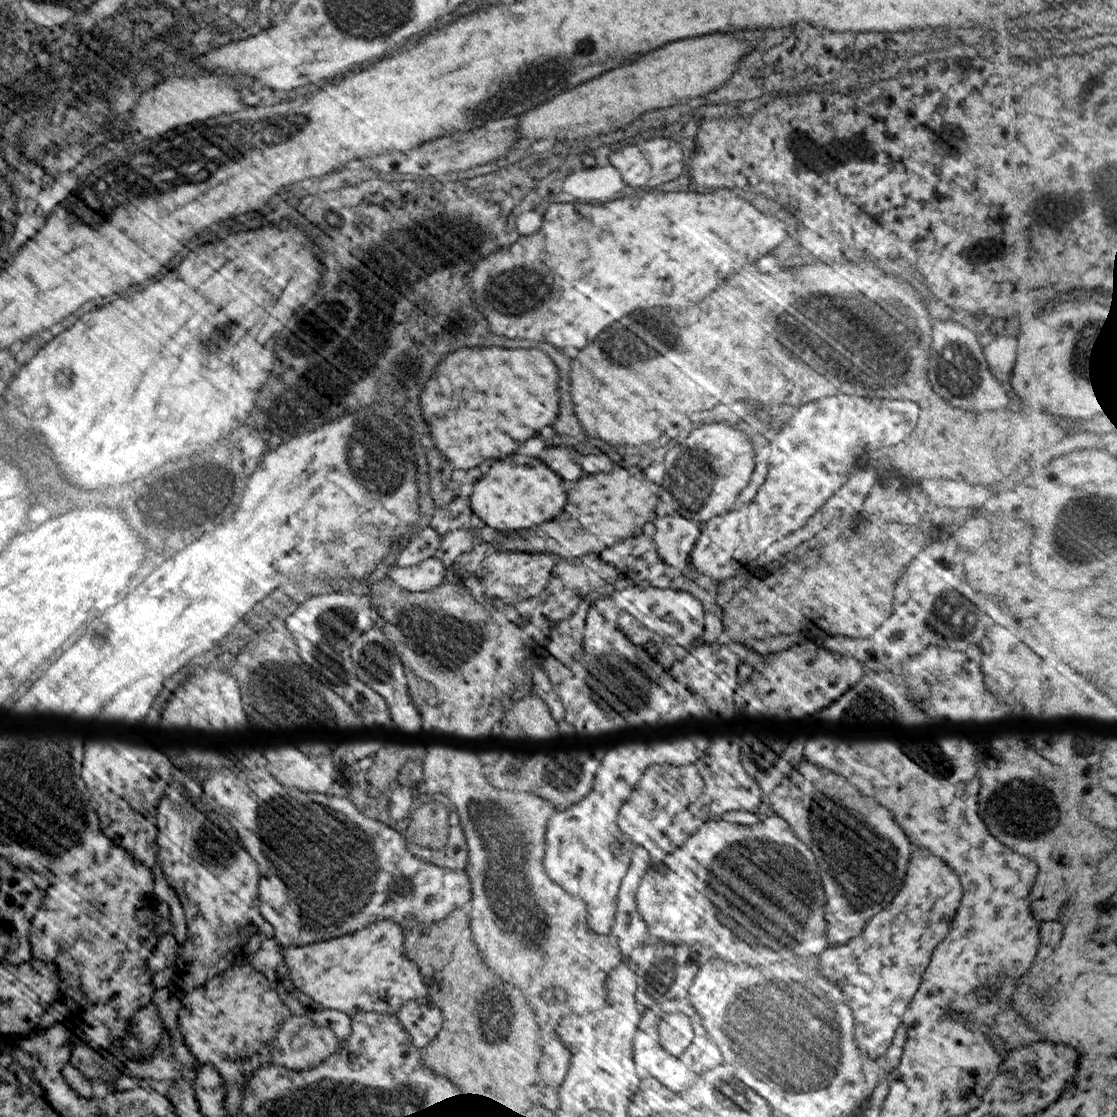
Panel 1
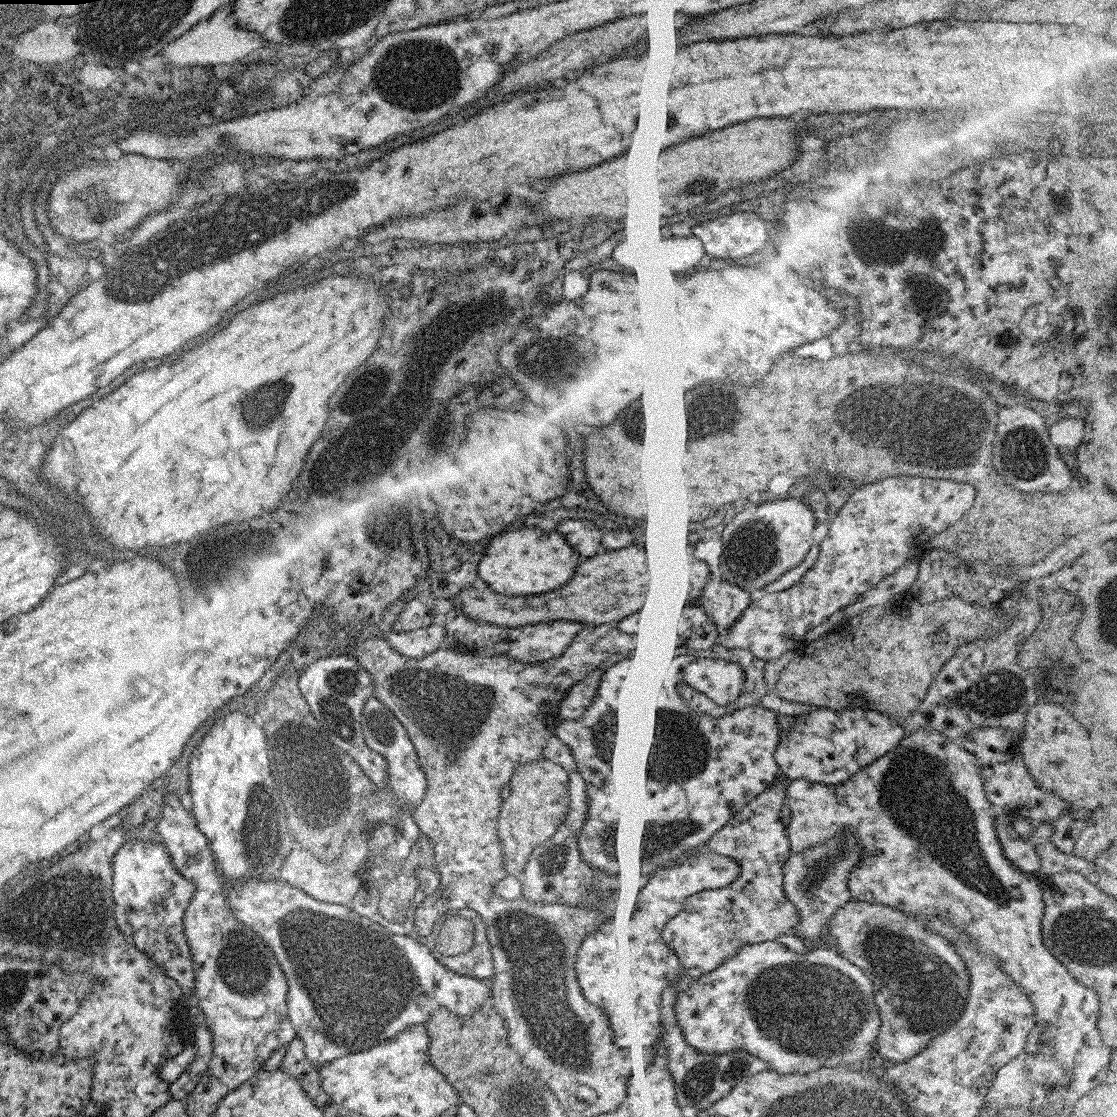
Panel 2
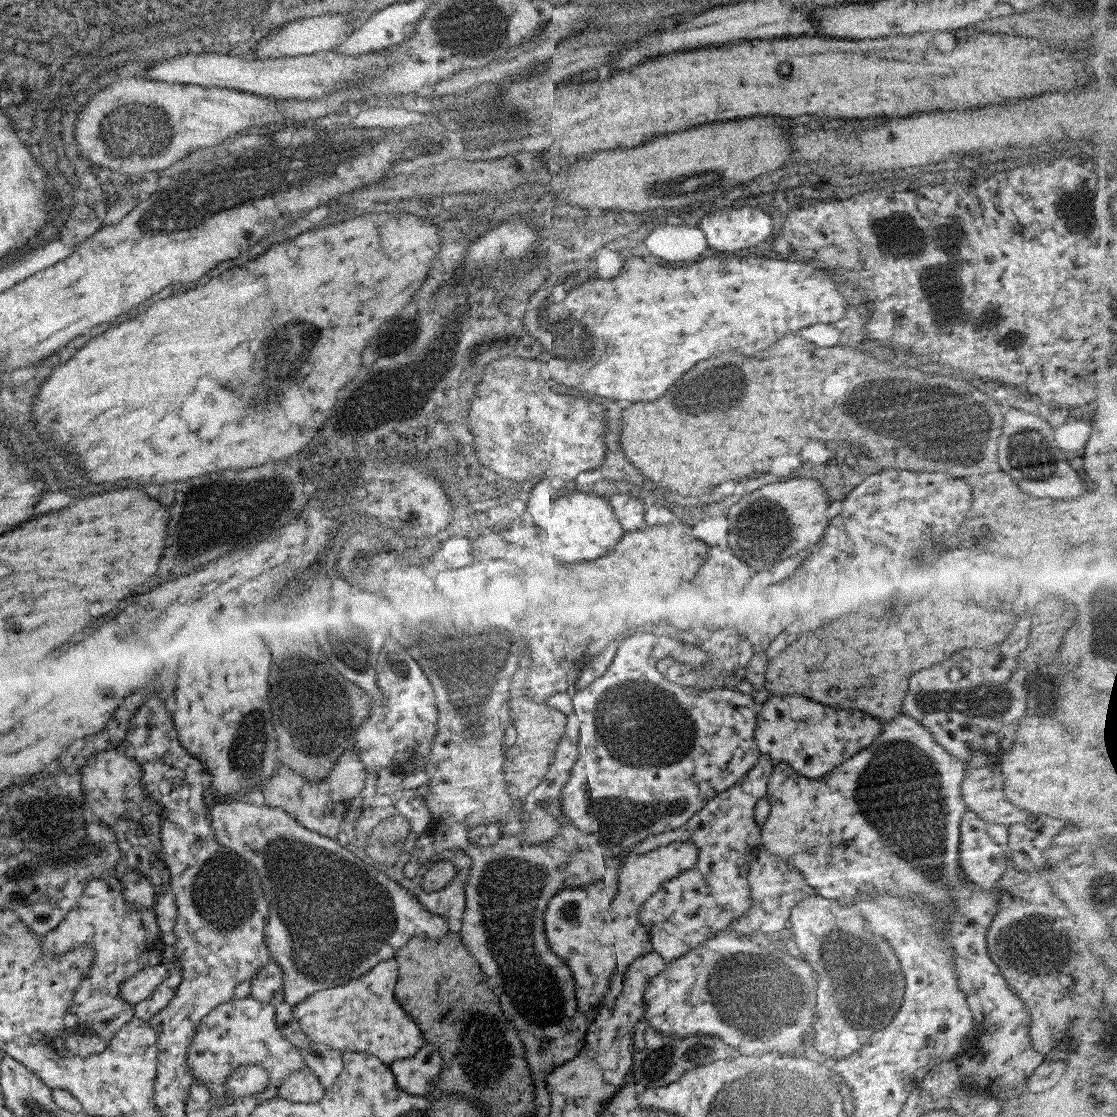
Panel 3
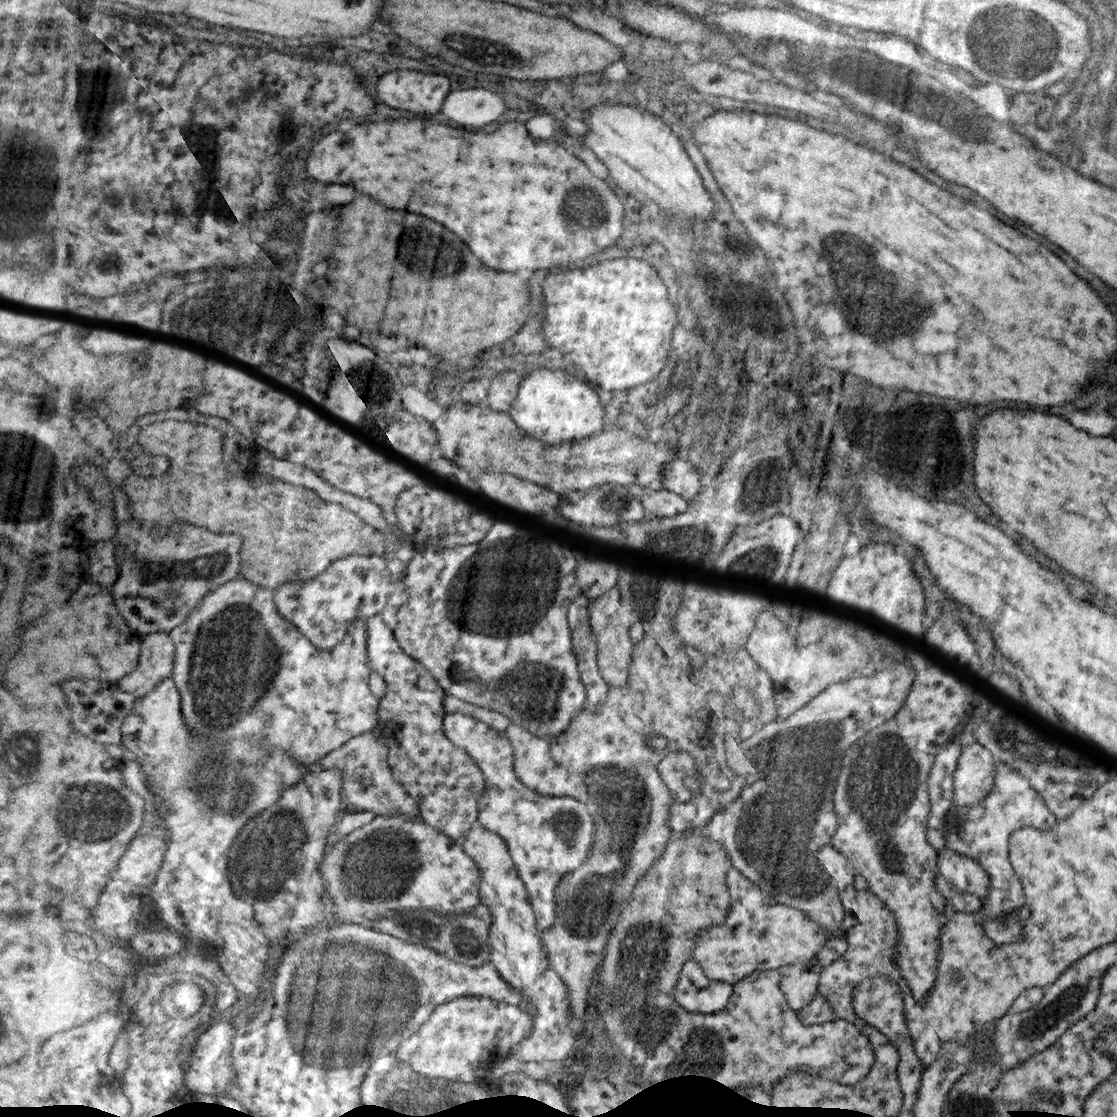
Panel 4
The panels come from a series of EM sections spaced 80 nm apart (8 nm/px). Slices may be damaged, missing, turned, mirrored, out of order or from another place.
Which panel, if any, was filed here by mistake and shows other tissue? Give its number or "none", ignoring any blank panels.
none

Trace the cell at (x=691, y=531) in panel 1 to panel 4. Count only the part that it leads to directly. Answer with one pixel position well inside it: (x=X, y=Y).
(x=411, y=441)

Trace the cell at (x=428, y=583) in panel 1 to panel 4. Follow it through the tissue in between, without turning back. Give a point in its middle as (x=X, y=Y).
(x=657, y=501)

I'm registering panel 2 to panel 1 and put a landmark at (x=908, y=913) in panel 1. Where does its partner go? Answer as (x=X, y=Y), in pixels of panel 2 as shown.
(x=976, y=1035)

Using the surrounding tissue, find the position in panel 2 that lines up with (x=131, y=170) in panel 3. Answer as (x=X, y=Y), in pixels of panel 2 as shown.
(x=90, y=243)

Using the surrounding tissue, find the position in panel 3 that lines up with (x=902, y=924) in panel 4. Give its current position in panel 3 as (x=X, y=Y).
(x=195, y=1032)

